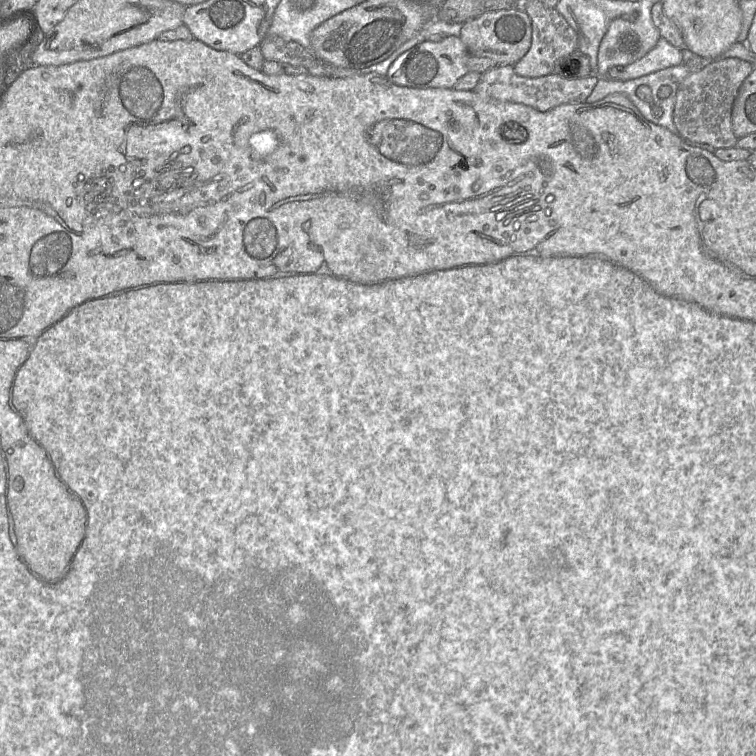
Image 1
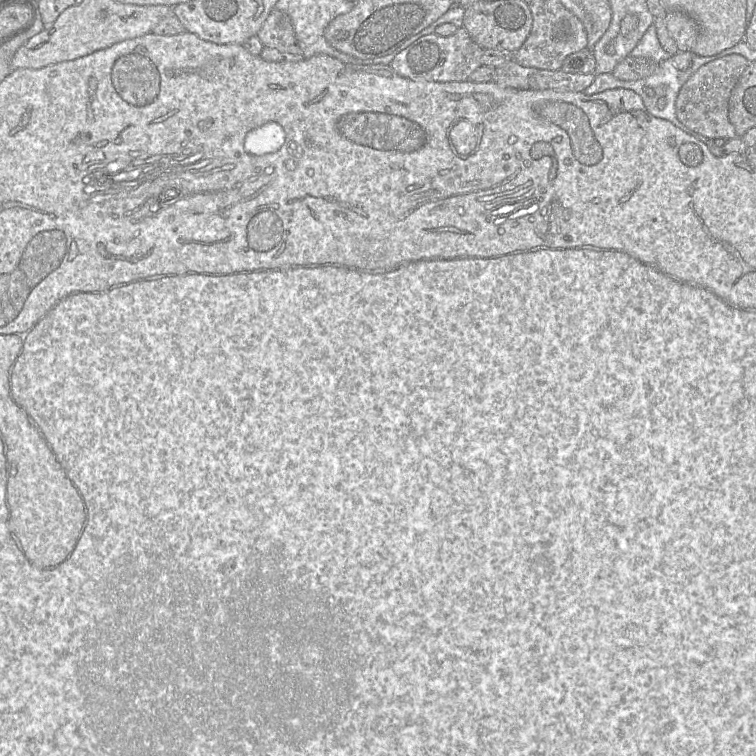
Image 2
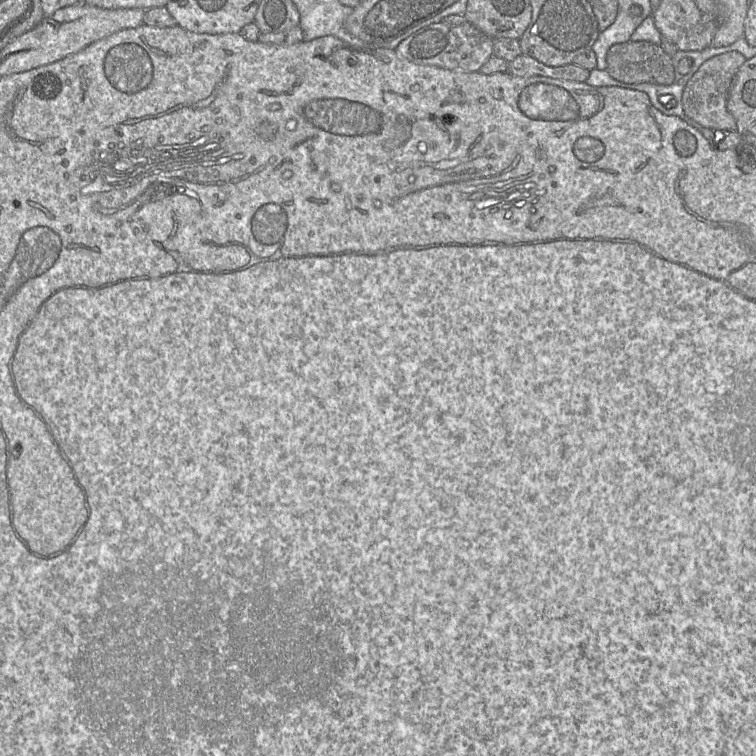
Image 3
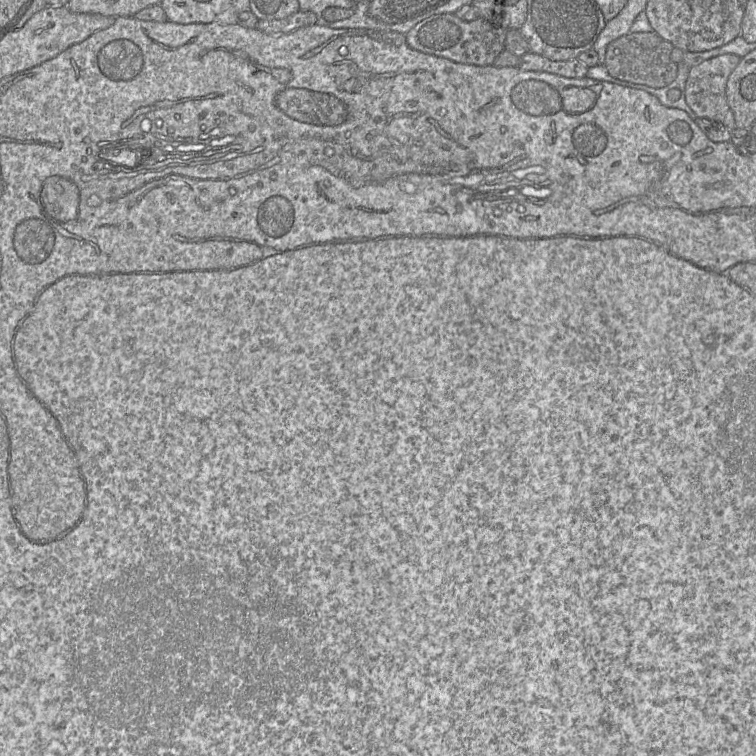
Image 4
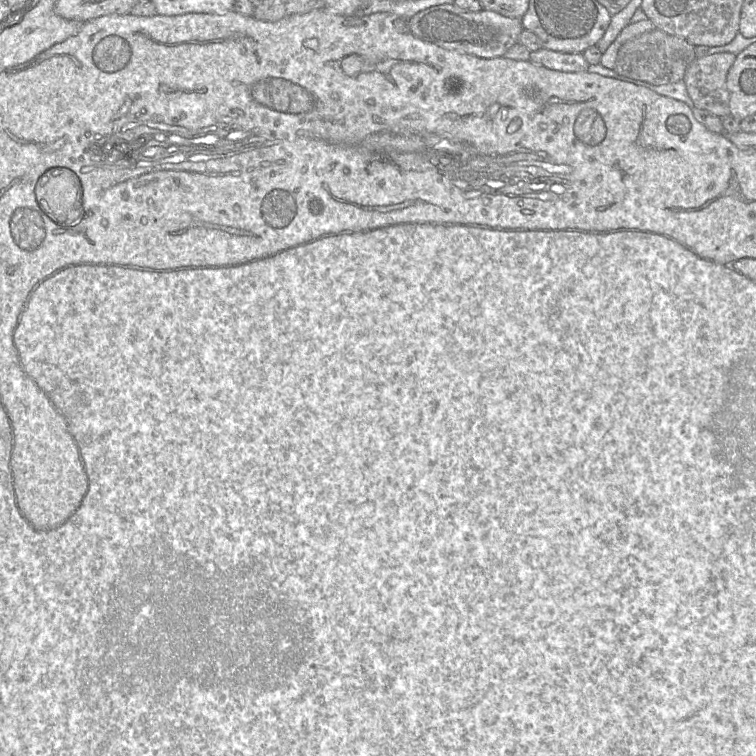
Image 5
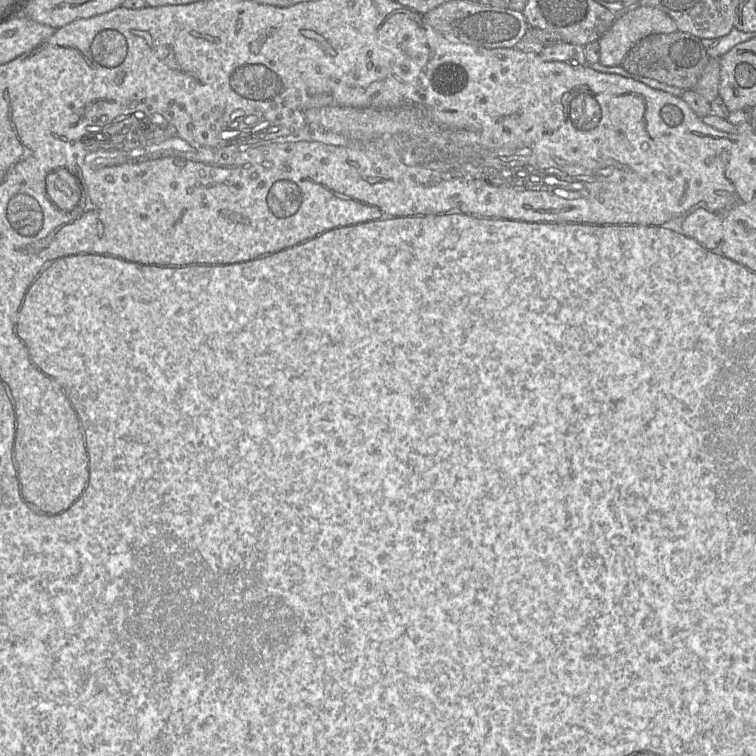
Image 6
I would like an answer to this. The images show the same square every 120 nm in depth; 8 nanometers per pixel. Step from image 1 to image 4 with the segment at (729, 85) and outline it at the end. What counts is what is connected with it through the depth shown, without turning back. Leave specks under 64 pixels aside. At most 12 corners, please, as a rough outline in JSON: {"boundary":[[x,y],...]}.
{"boundary":[[741,57],[693,66],[686,103],[700,118],[736,128],[727,81]]}

